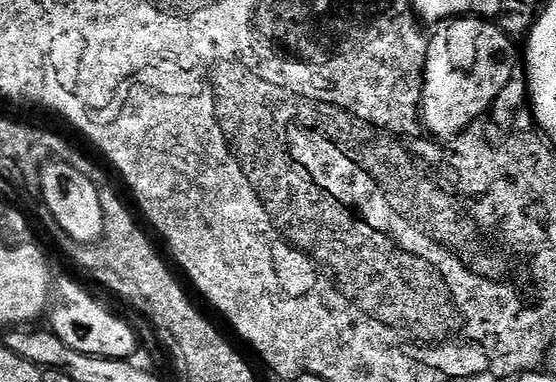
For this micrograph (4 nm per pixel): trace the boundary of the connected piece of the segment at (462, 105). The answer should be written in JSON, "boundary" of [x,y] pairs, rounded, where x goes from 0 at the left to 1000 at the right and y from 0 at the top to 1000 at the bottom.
{"boundary":[[[824,42],[802,55],[788,79],[793,81],[772,99],[754,309],[763,338],[781,364],[795,366],[793,361],[815,361],[820,351],[833,348],[863,298],[881,296],[888,259],[897,251],[897,241],[919,204],[926,165],[926,149],[923,149],[926,110],[901,79],[892,55],[872,42]]]}

